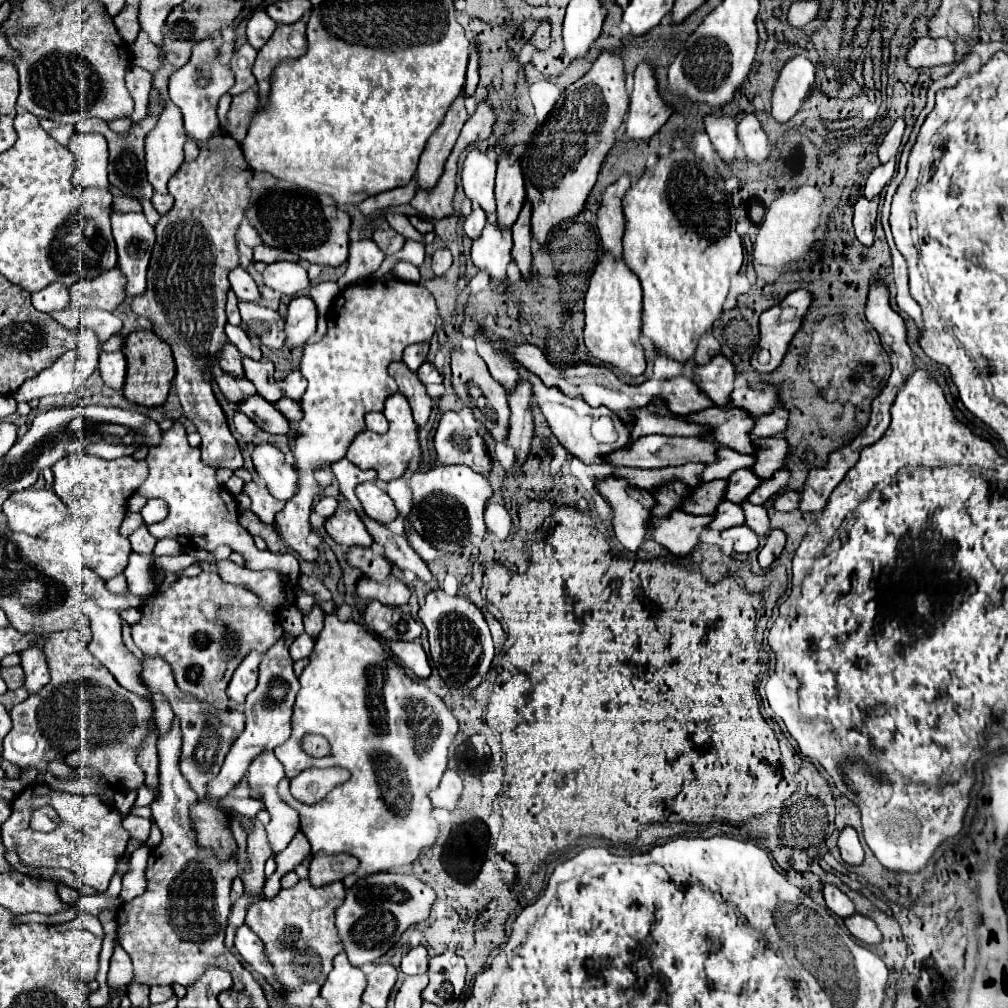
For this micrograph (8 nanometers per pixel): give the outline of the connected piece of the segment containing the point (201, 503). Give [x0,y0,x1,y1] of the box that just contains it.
[135,422,299,584]

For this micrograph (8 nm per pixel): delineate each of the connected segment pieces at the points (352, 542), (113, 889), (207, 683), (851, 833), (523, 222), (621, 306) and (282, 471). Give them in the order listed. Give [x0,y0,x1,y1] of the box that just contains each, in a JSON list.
[[325,508,371,546],[77,872,121,916],[131,572,283,712],[837,828,865,866],[511,202,533,282],[585,254,645,376],[251,444,297,500]]

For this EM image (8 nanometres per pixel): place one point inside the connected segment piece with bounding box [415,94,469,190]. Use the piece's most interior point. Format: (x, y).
(433, 159)

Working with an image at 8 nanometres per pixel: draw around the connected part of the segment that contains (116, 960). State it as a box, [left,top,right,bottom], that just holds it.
[107,940,133,988]

